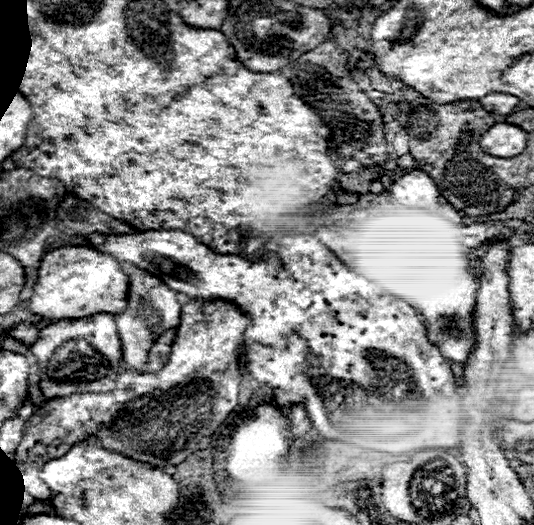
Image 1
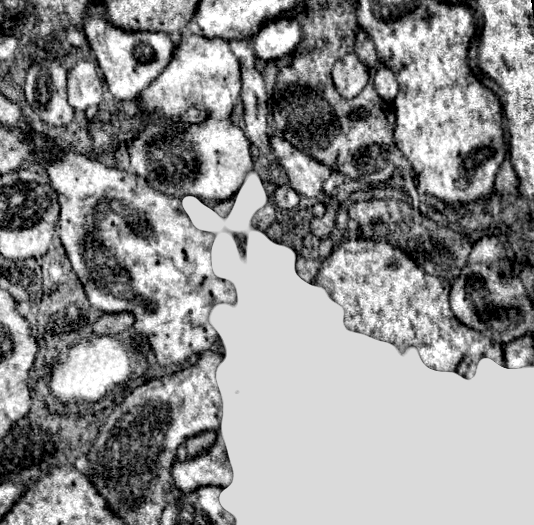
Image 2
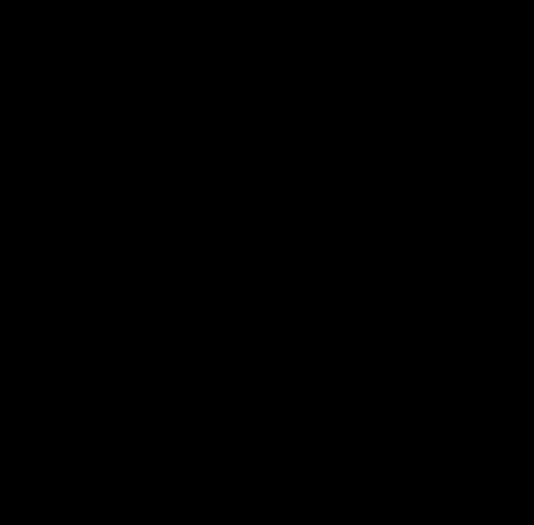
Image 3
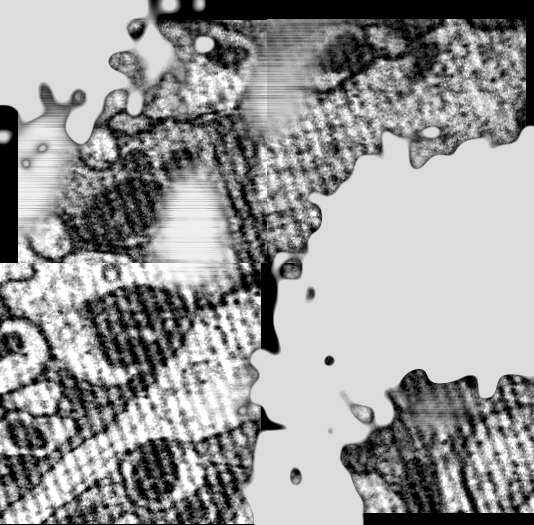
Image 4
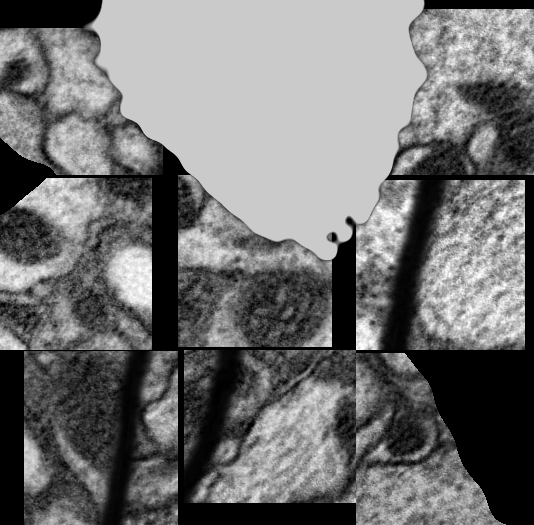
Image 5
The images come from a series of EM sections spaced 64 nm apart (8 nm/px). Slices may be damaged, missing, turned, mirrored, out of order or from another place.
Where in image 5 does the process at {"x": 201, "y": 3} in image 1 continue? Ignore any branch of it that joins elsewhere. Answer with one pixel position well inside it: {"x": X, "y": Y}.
{"x": 482, "y": 143}

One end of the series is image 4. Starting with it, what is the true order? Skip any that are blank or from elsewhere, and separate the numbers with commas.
4, 5, 2, 1

